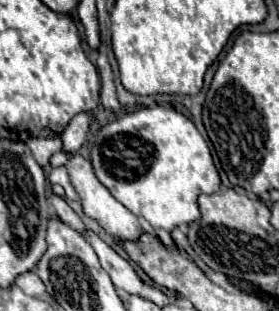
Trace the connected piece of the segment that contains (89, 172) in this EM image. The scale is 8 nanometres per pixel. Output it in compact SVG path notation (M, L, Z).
M55 153L51 157L51 167L59 167L63 165L69 173L69 181L71 185L75 187L77 195L81 197L81 205L83 205L83 211L87 217L91 217L93 221L97 221L109 235L113 235L117 241L139 241L139 237L145 233L139 219L127 209L123 207L97 179L95 179L95 173L93 173L93 167L91 167L91 161L81 157L79 153Z

